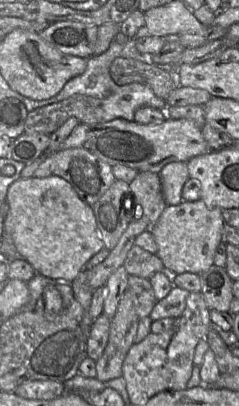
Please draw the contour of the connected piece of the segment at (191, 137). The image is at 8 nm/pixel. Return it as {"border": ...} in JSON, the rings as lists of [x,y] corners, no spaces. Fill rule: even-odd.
{"border":[[[121,118],[94,125],[79,123],[56,151],[76,147],[87,149],[110,166],[124,165],[138,171],[149,171],[157,174],[170,162],[188,162],[193,157],[213,152],[203,137],[202,129],[187,119],[166,119],[159,124],[139,124]]]}

